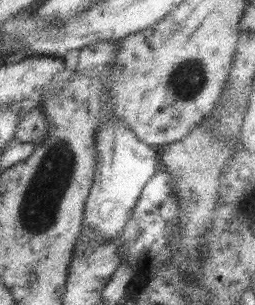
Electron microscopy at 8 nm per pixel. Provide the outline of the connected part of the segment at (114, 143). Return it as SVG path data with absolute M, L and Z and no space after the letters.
M101 114L99 124L93 134L95 151L97 151L96 162L93 166L93 186L89 193L84 208L84 223L82 224L81 237L91 238L93 242L105 242L105 238L117 242L119 233L125 228L127 221L131 218L142 190L147 185L151 176L157 171L159 164L159 152L135 136L135 132L125 124L123 118L115 114Z

